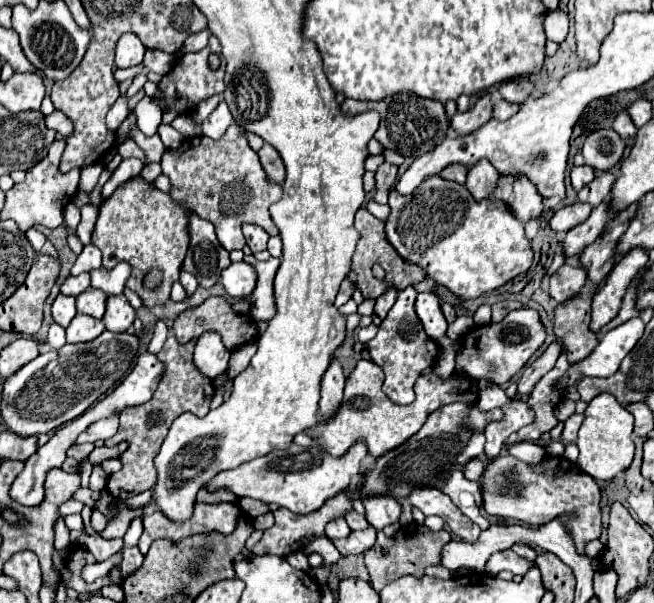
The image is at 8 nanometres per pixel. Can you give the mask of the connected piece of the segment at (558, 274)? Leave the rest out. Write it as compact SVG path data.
M560 266L552 276L550 276L550 298L556 302L568 300L568 296L574 296L580 292L580 288L586 284L584 270L580 266Z

